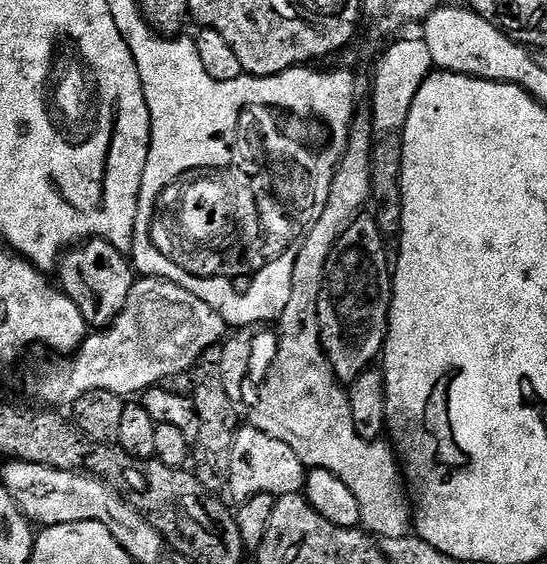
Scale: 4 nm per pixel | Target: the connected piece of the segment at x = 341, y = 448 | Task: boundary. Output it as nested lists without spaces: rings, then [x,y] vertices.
[[[359,110],[351,123],[347,147],[332,179],[324,215],[305,230],[302,238],[296,267],[292,267],[292,295],[288,295],[288,303],[276,322],[278,350],[258,389],[258,402],[248,421],[255,429],[264,431],[264,435],[288,443],[288,447],[300,455],[307,470],[332,471],[336,479],[345,483],[352,495],[356,495],[356,503],[360,503],[361,528],[365,532],[378,539],[400,539],[412,529],[412,505],[400,462],[385,440],[365,441],[356,435],[350,395],[322,351],[318,318],[328,259],[340,235],[352,227],[357,217],[363,216],[365,209],[362,208],[367,208],[370,199],[370,157],[375,144],[373,112]]]

